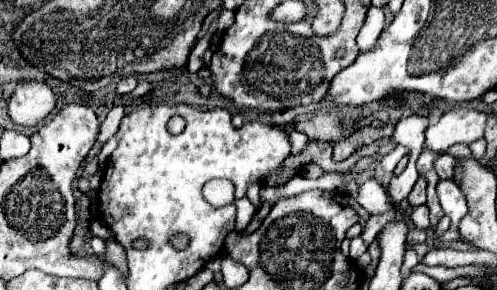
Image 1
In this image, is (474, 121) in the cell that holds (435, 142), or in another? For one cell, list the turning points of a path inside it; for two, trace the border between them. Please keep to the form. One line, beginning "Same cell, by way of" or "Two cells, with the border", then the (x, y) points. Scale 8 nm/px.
Same cell, by way of (454, 123)

